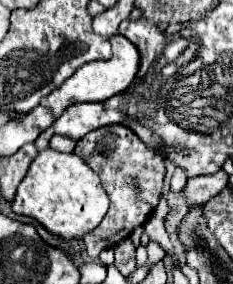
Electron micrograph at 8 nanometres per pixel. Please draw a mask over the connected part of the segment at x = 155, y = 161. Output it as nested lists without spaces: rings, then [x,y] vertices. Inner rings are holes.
[[[118,124],[102,126],[86,134],[82,140],[78,140],[74,154],[78,154],[100,176],[102,188],[110,198],[110,208],[104,220],[82,238],[88,254],[92,258],[98,258],[104,248],[114,248],[118,242],[126,240],[132,230],[144,226],[146,220],[152,216],[162,194],[166,162],[162,152],[148,148],[134,132],[130,132],[130,128]]]

